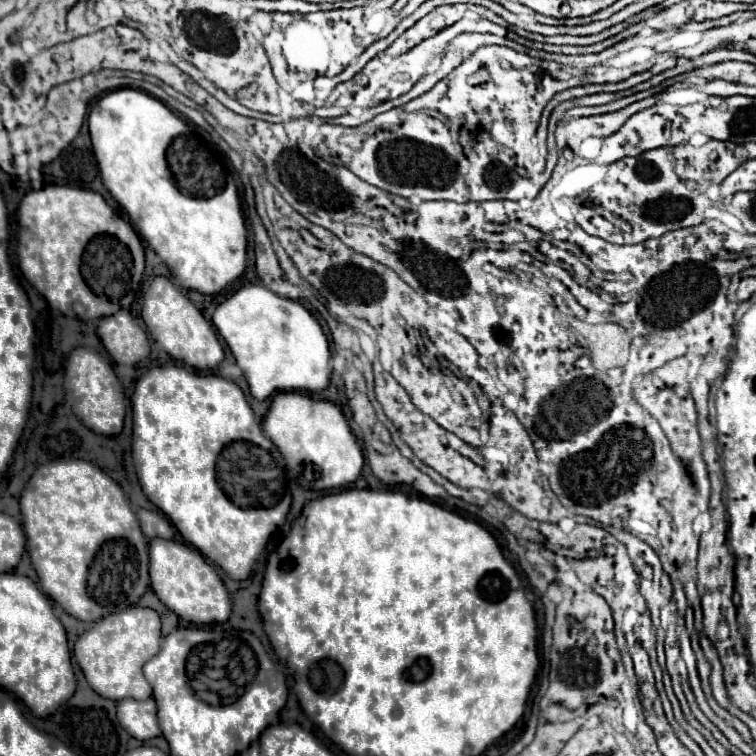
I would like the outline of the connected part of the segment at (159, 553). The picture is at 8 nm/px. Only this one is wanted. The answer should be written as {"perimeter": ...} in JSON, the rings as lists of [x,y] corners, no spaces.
{"perimeter":[[[166,539],[150,541],[150,585],[158,599],[184,621],[206,625],[224,623],[230,617],[232,603],[220,575],[210,563],[206,563],[198,549],[192,549],[184,543]]]}

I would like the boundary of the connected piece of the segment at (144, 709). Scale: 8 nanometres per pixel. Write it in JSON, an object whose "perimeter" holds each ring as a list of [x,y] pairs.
{"perimeter":[[[122,699],[118,701],[118,721],[136,739],[146,741],[160,735],[156,721],[156,701],[144,699]]]}

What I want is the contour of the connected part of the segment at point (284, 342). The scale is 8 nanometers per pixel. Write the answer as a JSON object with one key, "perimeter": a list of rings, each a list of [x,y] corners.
{"perimeter":[[[244,285],[238,289],[232,297],[228,297],[224,303],[220,303],[212,315],[212,321],[230,347],[236,363],[244,371],[244,377],[250,385],[250,393],[254,399],[264,401],[276,391],[308,391],[308,393],[320,393],[330,383],[330,345],[328,337],[318,323],[318,319],[298,301],[280,297],[266,289],[264,285]]]}

